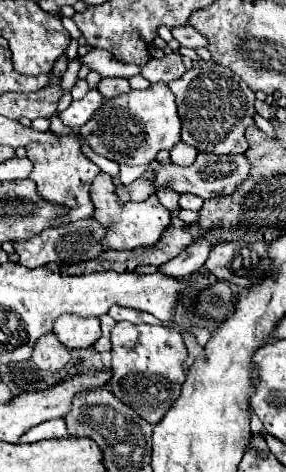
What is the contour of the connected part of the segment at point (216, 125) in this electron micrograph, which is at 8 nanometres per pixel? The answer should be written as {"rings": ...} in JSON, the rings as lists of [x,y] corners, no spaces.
{"rings":[[[215,62],[195,64],[181,78],[171,80],[169,90],[177,98],[177,110],[183,124],[181,140],[189,146],[197,146],[201,152],[215,154],[243,154],[247,150],[245,128],[253,124],[255,94],[241,76],[235,76],[231,68],[223,68]]]}

